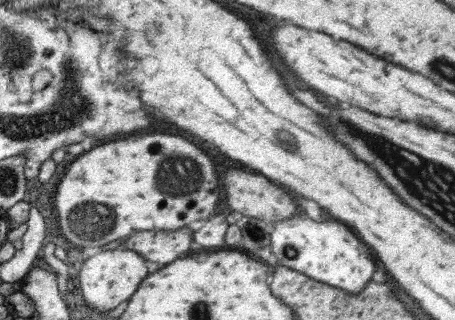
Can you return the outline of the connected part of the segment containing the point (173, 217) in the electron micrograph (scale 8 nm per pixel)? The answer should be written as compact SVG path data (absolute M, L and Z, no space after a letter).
M132 133L130 136L126 136L124 140L113 140L100 144L100 146L93 146L90 150L84 150L84 154L79 154L68 166L68 169L64 172L60 178L58 185L56 185L56 191L54 192L54 198L52 198L52 204L56 208L57 223L59 226L60 235L63 240L69 245L74 247L89 247L90 249L97 250L98 248L116 240L118 238L126 238L133 233L138 233L143 230L174 230L179 229L182 226L190 224L193 220L199 218L210 218L216 209L216 204L221 200L222 186L220 178L216 177L216 170L212 161L200 148L192 141L184 140L180 136L170 136L170 134L138 134Z

